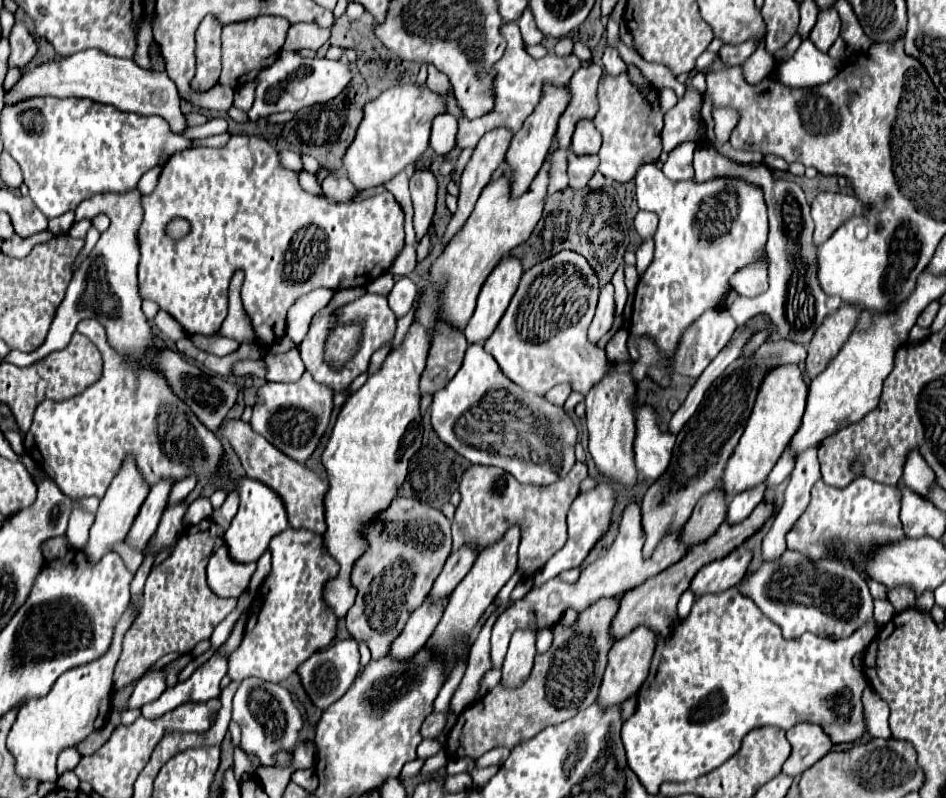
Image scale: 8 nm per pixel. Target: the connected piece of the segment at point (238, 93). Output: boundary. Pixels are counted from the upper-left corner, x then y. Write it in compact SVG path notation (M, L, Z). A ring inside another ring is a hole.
M250 81L246 85L240 85L236 91L234 91L234 105L242 111L248 111L254 103L254 89L256 89L258 81Z

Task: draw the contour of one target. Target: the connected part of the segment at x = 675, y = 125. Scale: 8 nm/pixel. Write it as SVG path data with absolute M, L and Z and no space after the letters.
M686 85L686 93L678 103L664 115L661 133L662 148L666 153L676 149L682 141L698 143L698 131L702 125L702 93L692 85Z

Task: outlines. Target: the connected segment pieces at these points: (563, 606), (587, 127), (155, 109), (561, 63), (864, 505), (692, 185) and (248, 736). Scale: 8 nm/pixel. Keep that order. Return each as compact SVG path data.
M631 501L628 504L628 509L622 515L618 537L614 539L608 553L604 557L600 557L596 563L588 565L574 585L564 583L558 577L550 579L542 587L532 587L520 601L516 601L508 611L504 611L498 617L494 629L492 629L492 663L494 663L494 667L498 669L502 665L502 657L506 655L506 645L508 645L508 641L510 641L510 637L516 629L536 629L536 631L540 631L544 627L554 627L554 623L560 621L560 617L566 609L584 611L590 603L594 603L602 597L624 595L626 591L634 589L636 585L642 585L646 579L650 579L650 577L662 573L664 569L668 569L670 565L678 563L688 551L688 547L680 541L680 533L682 533L682 529L666 533L666 537L656 545L652 557L644 559L642 557L644 533L642 533L640 505Z
M580 121L576 125L574 137L572 137L572 151L576 155L594 155L598 153L602 145L602 137L598 133L598 129L594 129L592 121Z
M90 49L90 51L80 51L72 57L64 57L58 61L50 61L44 65L34 67L32 71L24 71L20 81L6 93L4 97L4 105L14 105L18 101L30 99L30 97L86 97L86 99L94 99L98 103L106 103L112 105L120 111L134 111L140 115L160 115L168 121L172 133L181 135L187 127L184 115L180 110L180 99L178 99L178 91L174 81L164 73L164 71L144 71L142 67L138 67L134 61L130 59L120 59L120 57L110 57L98 49Z
M504 25L502 27L502 35L508 43L506 47L506 53L504 57L494 65L496 69L496 79L494 79L494 91L496 91L496 107L490 115L484 115L480 119L474 119L474 121L468 121L462 115L462 110L458 107L454 93L452 93L452 85L448 81L448 77L444 73L440 73L434 65L428 65L428 87L438 91L438 93L444 93L448 95L446 99L447 112L451 113L457 118L458 121L458 135L456 135L456 145L462 150L455 166L454 176L461 176L463 170L470 160L470 157L476 148L478 139L494 129L494 127L506 127L510 131L518 131L524 123L524 119L534 111L534 107L538 105L540 97L542 97L542 83L550 81L554 85L566 85L570 81L570 77L574 75L574 71L580 67L580 61L576 55L566 55L566 57L558 57L558 55L552 55L548 53L546 57L542 59L532 59L526 51L524 51L524 41L522 41L522 35L520 35L520 29L518 25Z
M866 477L856 479L852 485L844 489L836 489L826 485L824 481L816 481L812 487L812 501L808 509L786 535L788 549L800 551L814 561L822 557L834 557L834 549L844 549L850 553L850 557L862 559L870 551L874 551L874 545L904 537L898 513L898 487L882 485Z
M654 163L650 165L644 165L640 167L638 175L636 175L636 201L638 201L638 207L640 209L646 209L646 211L654 211L658 217L660 217L660 225L654 233L654 259L652 263L648 265L648 269L644 271L644 275L640 275L640 281L638 281L638 287L636 287L636 299L634 299L634 313L632 313L632 319L630 319L630 339L628 339L628 353L632 357L632 361L638 361L638 349L636 349L636 341L640 337L650 337L654 341L654 345L658 347L658 353L660 353L660 361L650 365L650 369L646 371L646 375L658 383L660 387L668 387L670 385L670 367L674 363L674 353L676 353L676 347L684 335L684 331L692 325L692 321L698 321L698 317L706 311L706 309L720 309L722 303L724 303L724 297L726 297L726 291L730 291L730 277L738 271L738 269L744 269L746 265L762 259L766 255L766 239L768 239L768 219L766 219L766 203L764 203L764 197L762 197L762 191L752 187L752 185L746 185L742 181L736 181L736 179L726 179L726 177L720 177L720 179L712 179L712 181L706 181L706 183L696 183L694 179L690 181L684 181L684 183L674 183L670 179L666 179L666 175L662 171L656 169Z
M256 677L244 679L236 697L234 697L234 713L232 719L242 727L242 739L240 749L246 755L252 755L258 759L260 767L276 767L276 753L288 751L294 753L294 747L298 743L298 733L302 729L302 717L300 711L294 707L290 693L276 685L266 683Z

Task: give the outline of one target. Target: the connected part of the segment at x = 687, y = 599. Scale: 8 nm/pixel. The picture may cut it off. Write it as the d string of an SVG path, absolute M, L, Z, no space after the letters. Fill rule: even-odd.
M688 589L686 593L682 593L682 597L680 597L680 601L678 601L678 619L680 619L680 621L684 621L684 619L688 617L688 613L690 613L690 609L692 609L694 601L696 601L694 591Z

